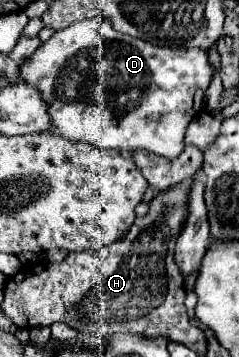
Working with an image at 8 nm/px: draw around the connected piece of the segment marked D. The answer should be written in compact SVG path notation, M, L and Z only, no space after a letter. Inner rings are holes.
M89 18L57 30L19 66L21 80L37 88L43 102L47 102L51 118L49 134L57 134L73 142L89 142L101 150L121 148L123 152L131 152L135 148L143 148L165 158L181 154L185 128L199 112L195 106L203 106L205 90L209 88L215 72L217 70L209 62L207 50L177 50L155 46L129 34L123 36L113 30L107 18Z

